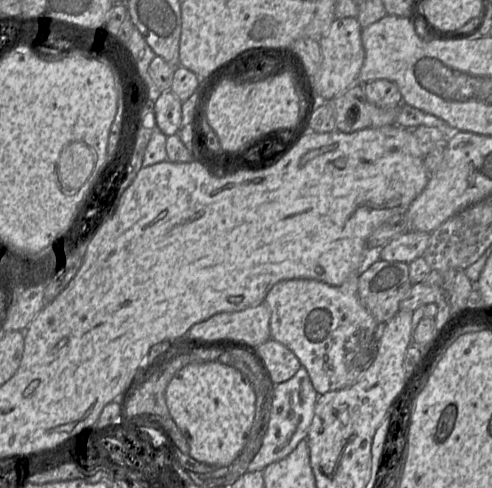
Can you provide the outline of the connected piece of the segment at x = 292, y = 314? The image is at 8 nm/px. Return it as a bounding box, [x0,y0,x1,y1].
[264,274,382,395]

